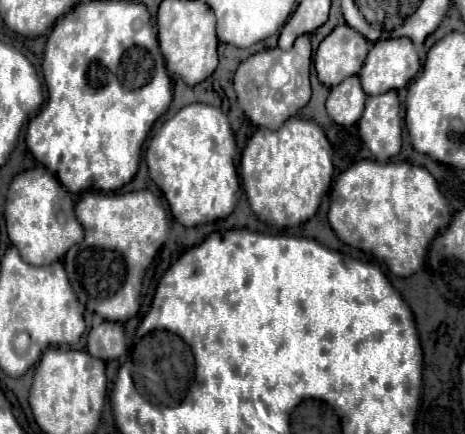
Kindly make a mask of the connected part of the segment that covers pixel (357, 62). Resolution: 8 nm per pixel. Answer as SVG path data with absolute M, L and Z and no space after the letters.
M347 24L337 26L317 48L313 64L321 84L333 88L341 80L359 74L369 50L369 40Z

